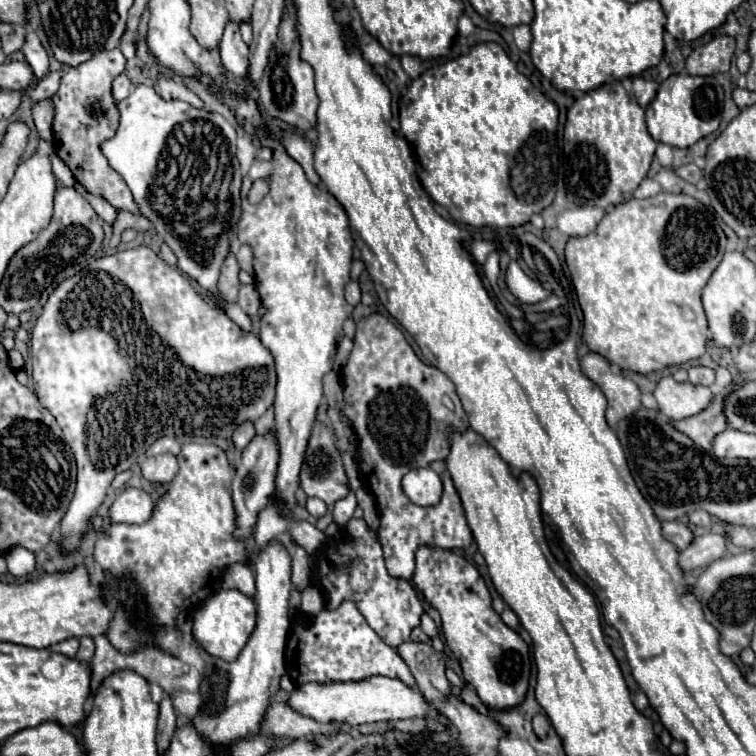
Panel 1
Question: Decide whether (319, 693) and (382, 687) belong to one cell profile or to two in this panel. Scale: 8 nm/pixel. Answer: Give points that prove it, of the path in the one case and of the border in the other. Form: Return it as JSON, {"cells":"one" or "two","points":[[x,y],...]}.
{"cells":"one","points":[[351,693]]}

